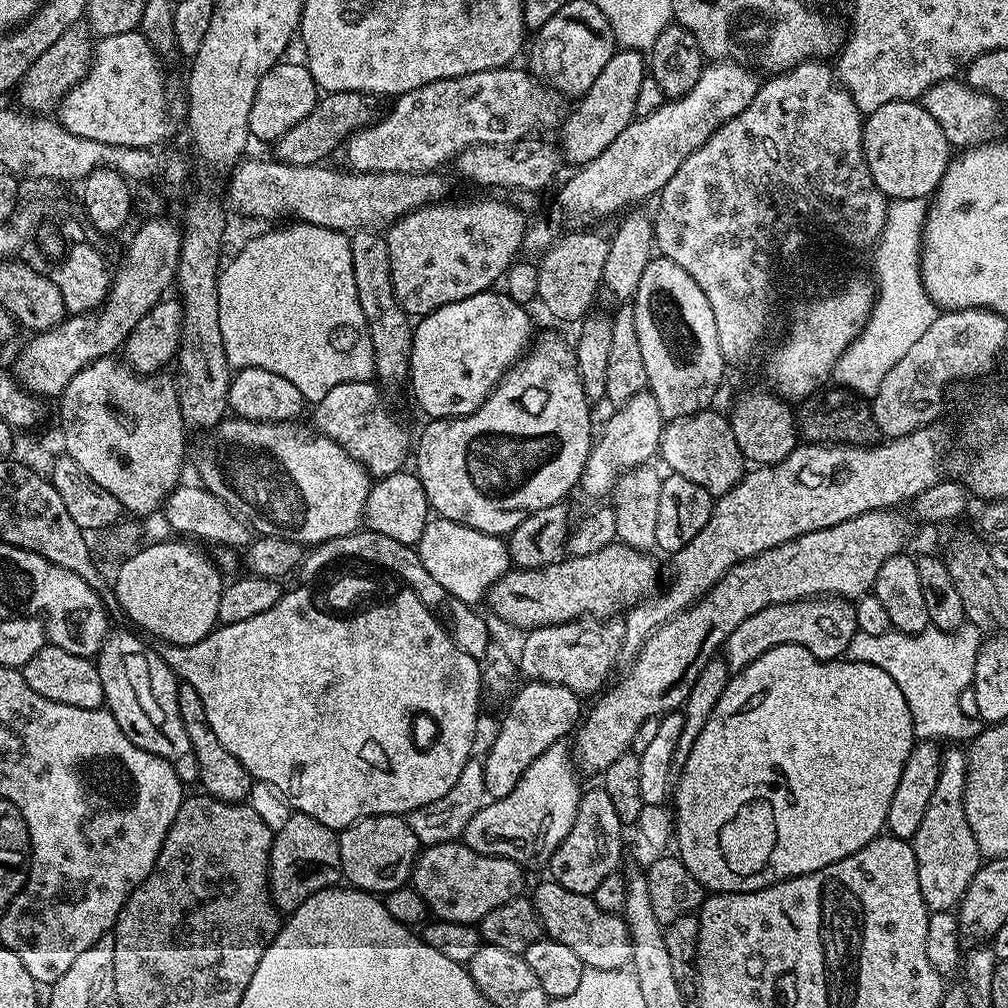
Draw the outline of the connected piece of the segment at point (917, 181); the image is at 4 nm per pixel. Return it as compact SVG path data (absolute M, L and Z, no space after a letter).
M895 100L886 102L886 106L878 106L878 110L867 113L864 122L864 157L870 166L870 174L878 186L878 190L888 200L905 200L914 198L924 200L935 193L948 169L949 160L954 152L950 147L946 134L942 134L942 126L930 118L923 103L911 100Z

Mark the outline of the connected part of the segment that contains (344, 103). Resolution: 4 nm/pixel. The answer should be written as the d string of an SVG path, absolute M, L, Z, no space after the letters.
M330 92L321 95L316 105L295 124L286 134L274 141L275 159L281 164L314 164L319 165L336 147L343 145L356 132L361 132L377 119L378 111L373 97L363 92Z

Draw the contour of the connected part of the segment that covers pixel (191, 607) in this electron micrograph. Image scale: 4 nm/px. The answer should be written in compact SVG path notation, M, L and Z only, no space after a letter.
M172 539L176 540L133 551L129 555L133 556L117 570L116 578L114 574L114 592L116 588L121 610L141 633L149 632L165 644L193 644L217 627L218 602L225 581L220 569L195 548L195 543L183 544L183 539Z

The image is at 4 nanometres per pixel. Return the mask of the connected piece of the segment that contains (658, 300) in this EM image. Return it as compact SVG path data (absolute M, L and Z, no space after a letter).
M659 254L642 270L642 279L631 301L634 310L634 326L638 326L638 342L642 342L642 362L646 362L648 375L647 391L654 393L660 403L665 421L680 420L684 416L693 416L713 407L712 399L724 380L726 361L722 346L718 346L718 326L714 326L714 310L706 302L706 294L678 262Z

